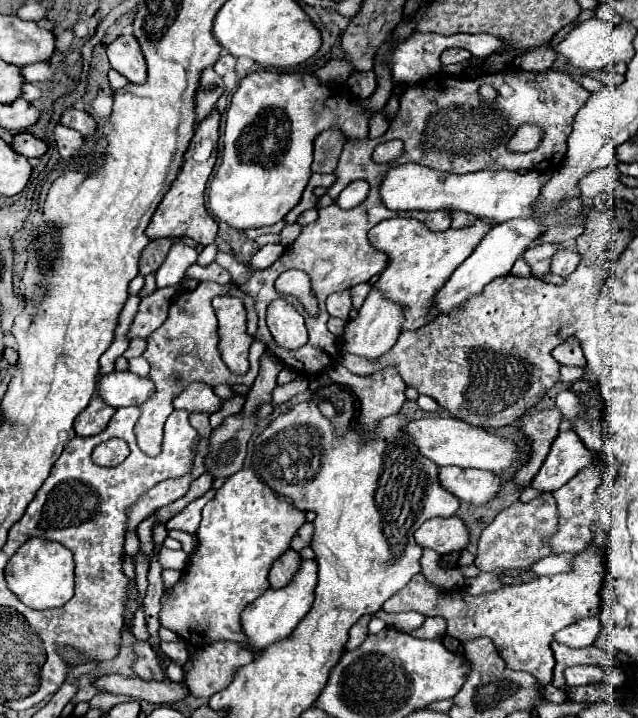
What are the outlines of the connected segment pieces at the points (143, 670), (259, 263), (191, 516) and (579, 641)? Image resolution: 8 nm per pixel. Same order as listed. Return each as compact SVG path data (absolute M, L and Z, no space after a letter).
M134 641L134 651L138 657L134 671L140 679L144 679L144 681L168 681L168 675L160 667L160 663L158 663L152 647L148 645L148 641L144 641L144 643Z
M264 245L264 247L260 247L256 253L254 253L254 257L252 257L252 265L254 267L258 267L258 269L262 269L262 267L268 267L268 265L272 265L272 261L276 261L282 253L284 253L284 245Z
M208 491L200 499L192 501L182 513L178 513L176 517L172 517L166 523L168 525L168 531L170 529L180 529L180 531L186 531L186 533L196 533L196 529L200 525L200 519L202 519L202 505L206 505L212 497L214 497L214 491Z
M588 617L578 621L576 625L568 625L562 631L558 631L554 635L554 639L558 643L564 643L568 647L590 647L596 639L596 635L600 633L602 625L598 617Z

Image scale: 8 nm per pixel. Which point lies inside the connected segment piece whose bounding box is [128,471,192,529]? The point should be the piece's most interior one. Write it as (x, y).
(167, 492)

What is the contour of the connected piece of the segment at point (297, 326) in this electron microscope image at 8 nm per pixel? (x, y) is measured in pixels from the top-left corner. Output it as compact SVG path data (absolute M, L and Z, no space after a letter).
M276 299L272 305L268 305L266 323L274 345L284 349L300 349L306 343L304 317L286 299Z

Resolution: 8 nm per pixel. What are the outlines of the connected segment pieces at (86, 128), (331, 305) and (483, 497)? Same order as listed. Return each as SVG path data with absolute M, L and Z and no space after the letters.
M66 109L60 117L60 123L66 125L66 127L72 127L76 131L80 131L82 135L92 135L96 131L96 123L94 119L86 113L86 111L80 111L80 109Z
M340 291L328 297L326 301L326 309L332 317L340 317L340 319L348 319L350 311L352 311L352 295L350 291Z
M440 467L438 481L446 491L472 505L490 501L500 489L500 479L494 473L480 469Z

